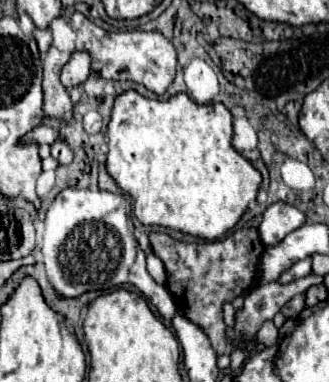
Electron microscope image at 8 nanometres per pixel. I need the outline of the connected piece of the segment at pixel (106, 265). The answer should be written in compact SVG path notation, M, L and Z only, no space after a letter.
M63 189L47 209L41 253L49 283L57 295L65 299L75 299L87 291L109 291L131 283L165 319L173 319L177 313L169 291L163 285L157 285L145 269L145 255L133 235L131 203L121 193Z

